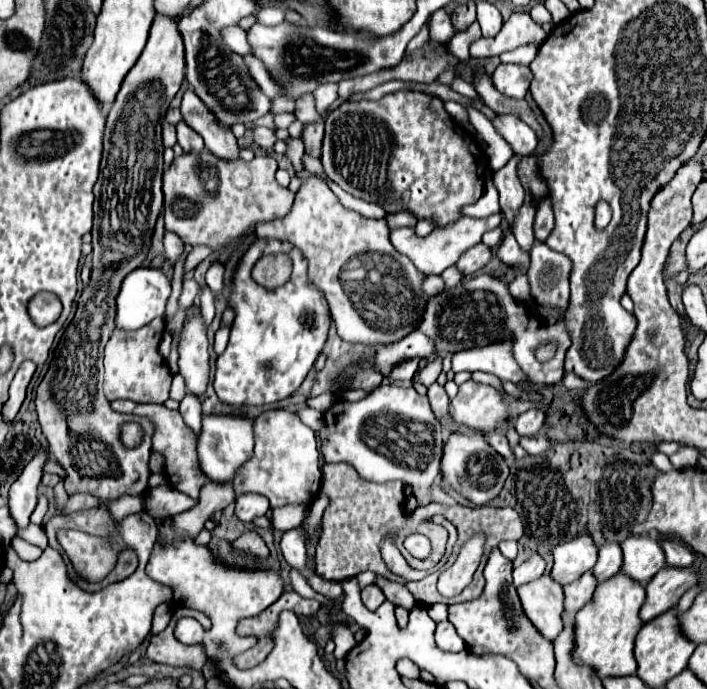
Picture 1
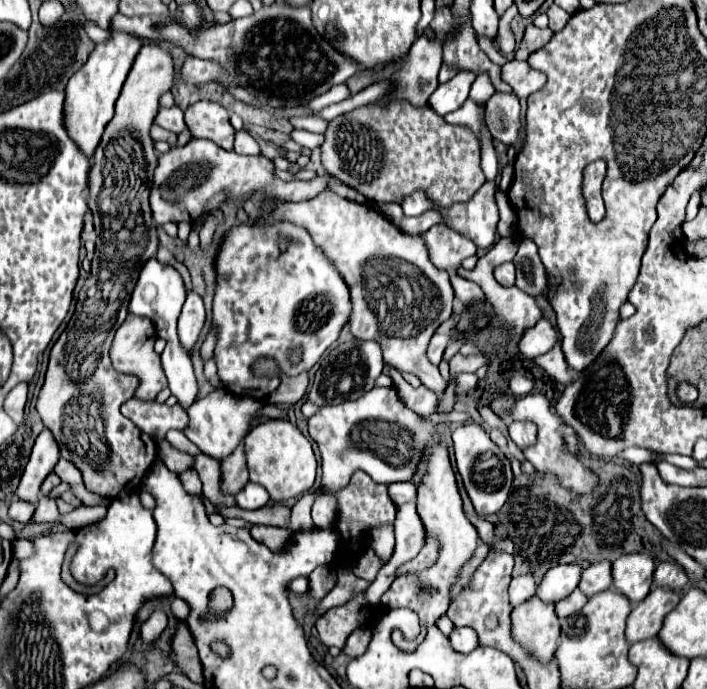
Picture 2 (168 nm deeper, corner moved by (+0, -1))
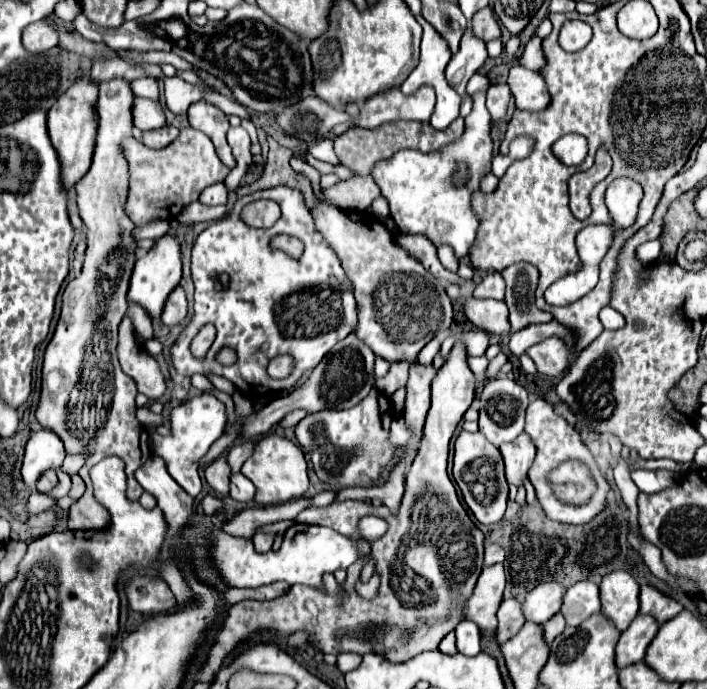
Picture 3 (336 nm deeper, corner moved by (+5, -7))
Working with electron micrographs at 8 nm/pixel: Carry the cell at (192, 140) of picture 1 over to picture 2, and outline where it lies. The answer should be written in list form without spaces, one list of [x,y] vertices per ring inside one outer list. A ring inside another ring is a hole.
[[[175,105],[175,107],[171,107],[171,109],[159,109],[159,113],[157,113],[157,117],[155,117],[155,123],[157,125],[161,125],[163,129],[171,129],[173,133],[183,133],[185,129],[187,129],[187,125],[185,125],[185,121],[183,121],[183,111]]]

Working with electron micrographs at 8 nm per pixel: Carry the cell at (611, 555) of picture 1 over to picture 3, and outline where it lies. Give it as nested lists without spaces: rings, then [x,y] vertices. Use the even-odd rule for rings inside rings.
[[[580,581],[572,585],[566,595],[560,613],[566,619],[566,625],[580,625],[586,617],[600,613],[600,599],[598,599],[598,585],[592,581]]]

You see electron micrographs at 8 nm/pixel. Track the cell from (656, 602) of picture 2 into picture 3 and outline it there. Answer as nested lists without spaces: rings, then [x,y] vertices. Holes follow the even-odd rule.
[[[638,615],[632,625],[620,635],[620,641],[616,645],[616,667],[624,669],[626,665],[634,665],[644,659],[644,653],[658,633],[658,623],[654,617]]]

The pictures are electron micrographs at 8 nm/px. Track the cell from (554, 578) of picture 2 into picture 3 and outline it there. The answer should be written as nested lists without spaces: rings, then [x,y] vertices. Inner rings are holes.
[[[558,581],[536,585],[522,603],[526,621],[538,623],[538,625],[546,623],[550,617],[554,617],[560,611],[562,595],[564,595],[564,587]]]

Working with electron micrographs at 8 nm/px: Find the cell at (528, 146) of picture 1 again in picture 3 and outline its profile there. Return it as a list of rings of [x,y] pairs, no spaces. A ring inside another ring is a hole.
[[[492,83],[486,95],[486,107],[492,115],[492,123],[500,121],[506,115],[506,105],[510,101],[510,89],[506,83]]]

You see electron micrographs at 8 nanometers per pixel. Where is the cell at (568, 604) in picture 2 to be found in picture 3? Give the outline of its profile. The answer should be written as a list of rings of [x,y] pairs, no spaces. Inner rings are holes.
[[[556,613],[550,621],[544,623],[544,641],[550,645],[562,631],[564,631],[566,623],[564,623],[564,617],[560,613]]]

